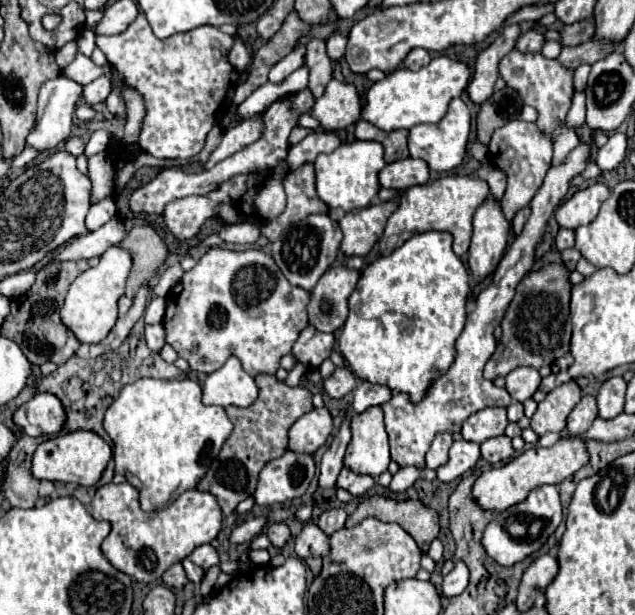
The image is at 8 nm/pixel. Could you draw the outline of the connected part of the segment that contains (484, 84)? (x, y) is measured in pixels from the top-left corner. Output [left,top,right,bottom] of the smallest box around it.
[466,26,520,104]

